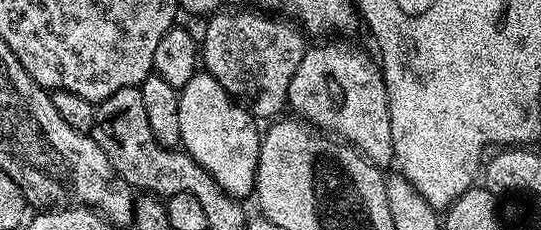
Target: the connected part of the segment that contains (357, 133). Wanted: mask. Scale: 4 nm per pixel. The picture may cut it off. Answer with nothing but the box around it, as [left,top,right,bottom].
[288,41,394,168]

